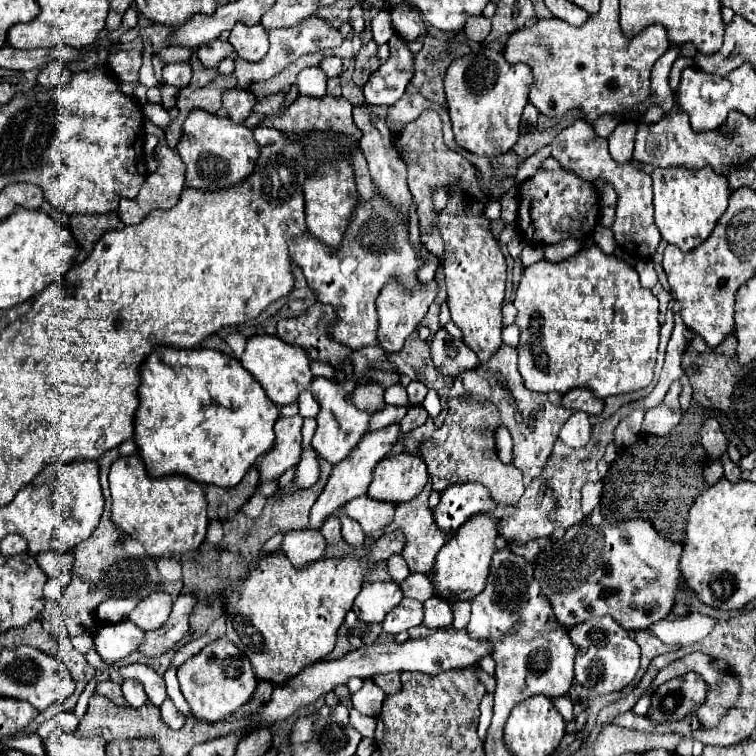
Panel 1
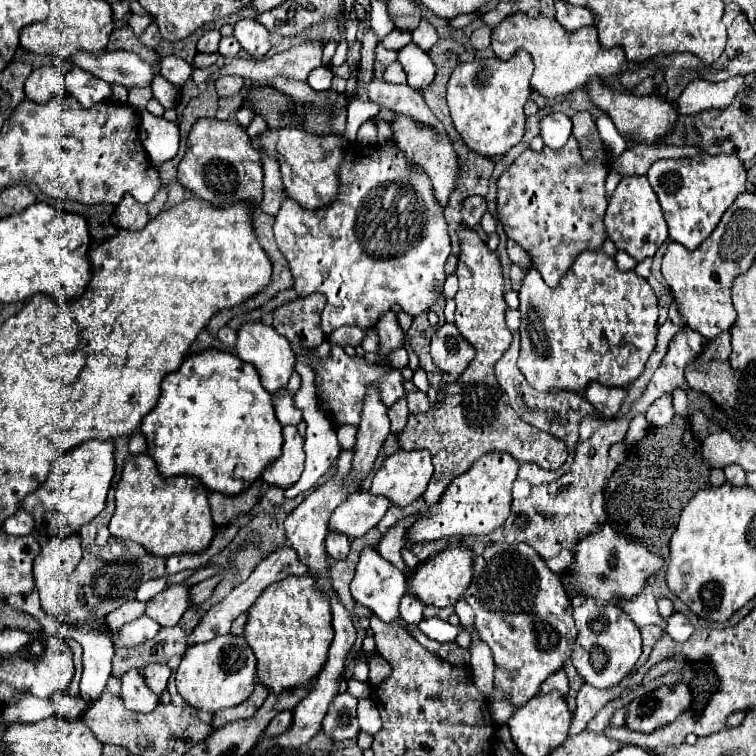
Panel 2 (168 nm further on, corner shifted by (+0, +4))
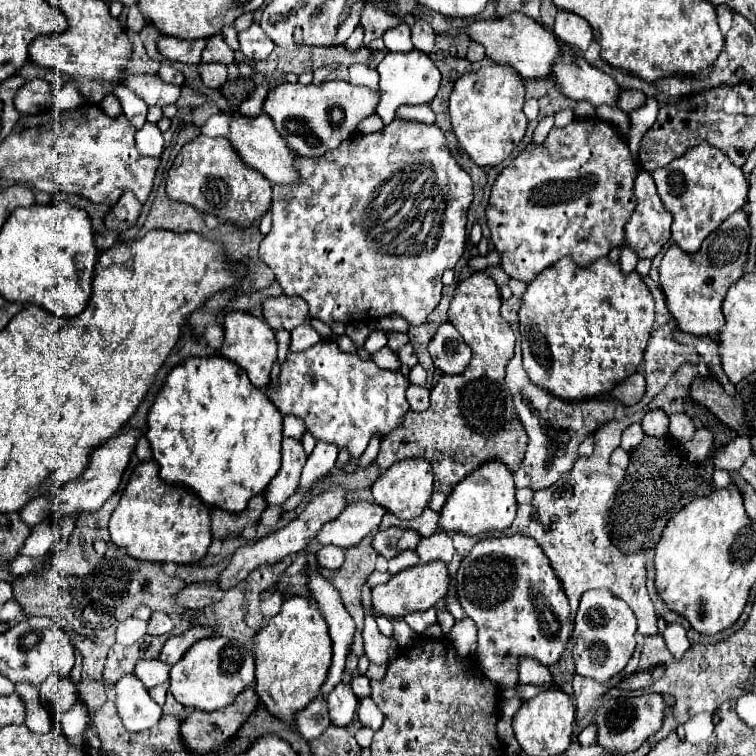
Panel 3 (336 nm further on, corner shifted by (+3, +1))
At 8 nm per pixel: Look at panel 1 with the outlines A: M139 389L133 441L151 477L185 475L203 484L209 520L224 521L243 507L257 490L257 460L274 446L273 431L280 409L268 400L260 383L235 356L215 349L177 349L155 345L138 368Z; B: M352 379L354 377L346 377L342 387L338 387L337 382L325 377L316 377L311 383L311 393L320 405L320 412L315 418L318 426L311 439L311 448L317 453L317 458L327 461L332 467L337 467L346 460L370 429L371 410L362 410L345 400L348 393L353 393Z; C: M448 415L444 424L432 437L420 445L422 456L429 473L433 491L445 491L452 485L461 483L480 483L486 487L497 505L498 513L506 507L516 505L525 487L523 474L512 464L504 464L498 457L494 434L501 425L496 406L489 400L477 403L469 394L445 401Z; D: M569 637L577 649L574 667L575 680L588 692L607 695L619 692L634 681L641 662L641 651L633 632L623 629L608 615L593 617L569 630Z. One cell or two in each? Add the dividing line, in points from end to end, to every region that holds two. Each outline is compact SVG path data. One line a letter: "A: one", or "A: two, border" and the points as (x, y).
A: two, border (255, 465), (235, 484), (226, 486), (211, 483), (203, 484)
B: one
C: one
D: one

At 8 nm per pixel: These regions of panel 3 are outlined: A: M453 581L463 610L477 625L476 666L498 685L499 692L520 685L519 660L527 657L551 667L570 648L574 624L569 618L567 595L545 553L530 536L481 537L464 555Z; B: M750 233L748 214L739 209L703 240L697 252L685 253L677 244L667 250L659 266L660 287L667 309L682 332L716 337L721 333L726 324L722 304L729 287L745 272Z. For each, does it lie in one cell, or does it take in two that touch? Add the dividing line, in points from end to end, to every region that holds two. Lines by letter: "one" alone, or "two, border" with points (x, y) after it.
A: one
B: one

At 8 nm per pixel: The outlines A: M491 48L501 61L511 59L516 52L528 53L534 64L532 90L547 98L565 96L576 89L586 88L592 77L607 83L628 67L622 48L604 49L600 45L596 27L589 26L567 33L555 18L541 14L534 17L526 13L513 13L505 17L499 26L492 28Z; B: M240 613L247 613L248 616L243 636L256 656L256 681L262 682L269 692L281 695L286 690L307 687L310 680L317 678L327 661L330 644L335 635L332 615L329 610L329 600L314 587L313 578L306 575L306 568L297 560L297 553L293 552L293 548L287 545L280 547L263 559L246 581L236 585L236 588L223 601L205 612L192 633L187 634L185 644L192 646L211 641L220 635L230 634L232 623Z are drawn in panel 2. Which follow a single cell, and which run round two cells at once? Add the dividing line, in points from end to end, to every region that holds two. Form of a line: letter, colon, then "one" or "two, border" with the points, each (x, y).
A: one
B: two, border (305, 575), (289, 575), (277, 583), (270, 584), (255, 599), (247, 612)

